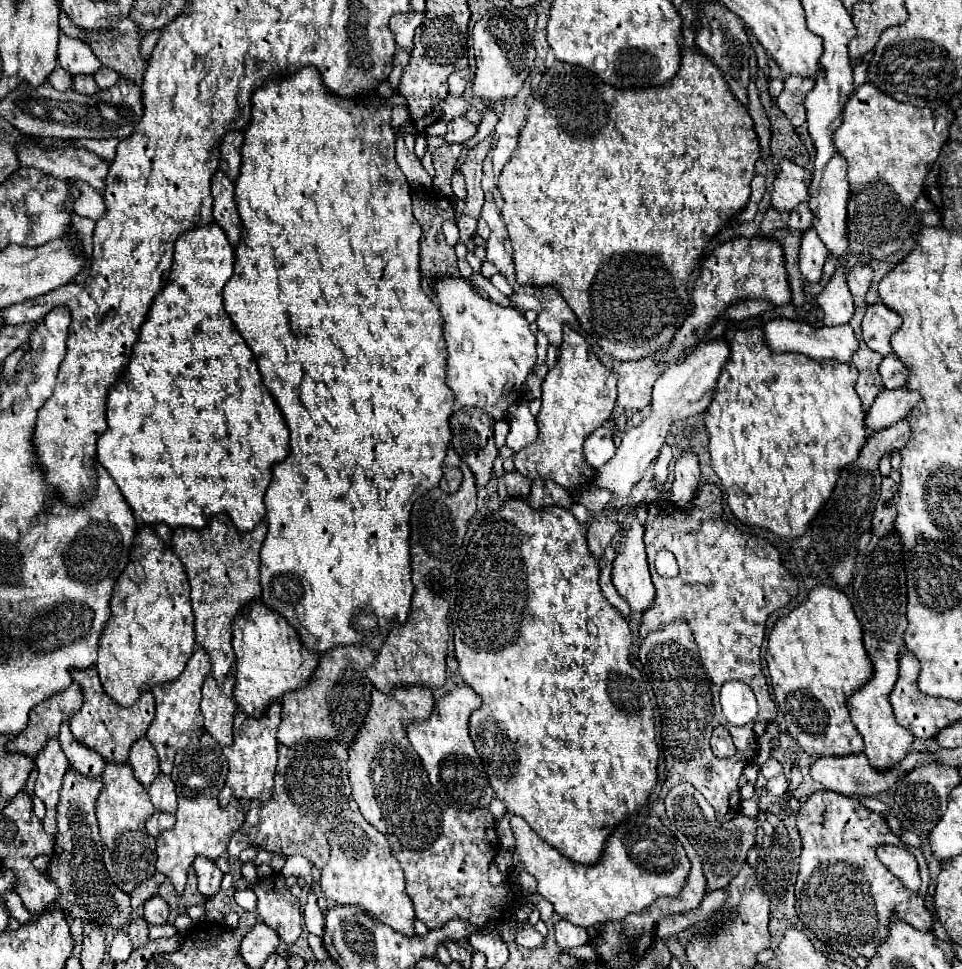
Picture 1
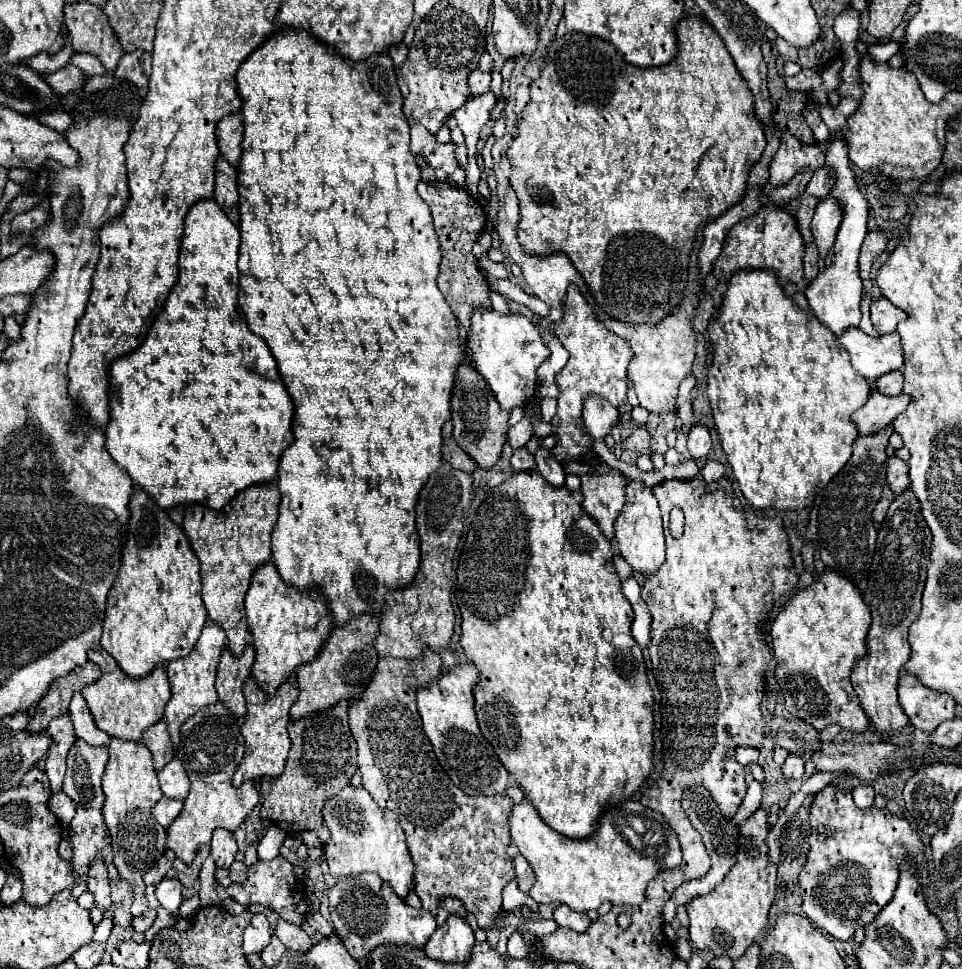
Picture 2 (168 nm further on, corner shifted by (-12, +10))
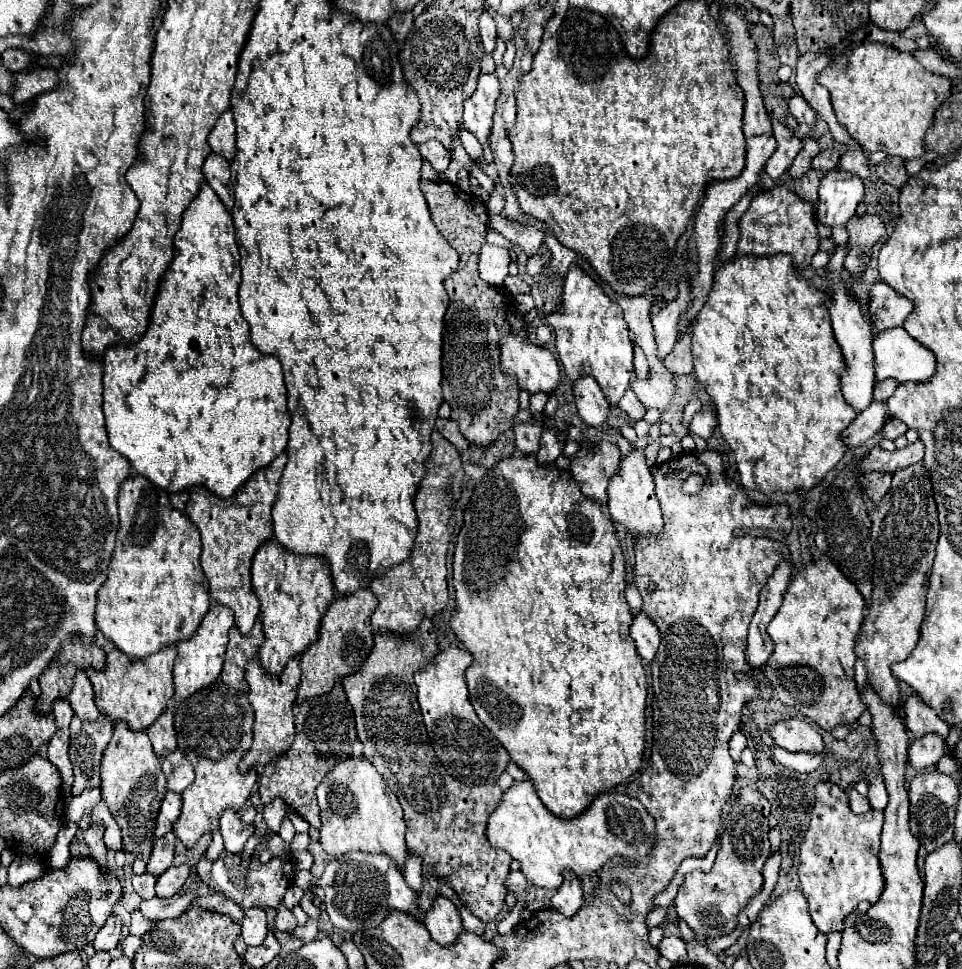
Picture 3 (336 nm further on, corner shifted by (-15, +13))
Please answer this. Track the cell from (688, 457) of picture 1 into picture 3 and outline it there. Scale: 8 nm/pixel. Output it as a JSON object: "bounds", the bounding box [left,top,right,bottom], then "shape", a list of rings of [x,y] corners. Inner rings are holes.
{"bounds":[690,405,716,439],"shape":[[[702,405],[702,409],[692,417],[690,421],[690,433],[702,437],[702,439],[710,439],[710,435],[714,433],[716,427],[716,413],[710,405]]]}

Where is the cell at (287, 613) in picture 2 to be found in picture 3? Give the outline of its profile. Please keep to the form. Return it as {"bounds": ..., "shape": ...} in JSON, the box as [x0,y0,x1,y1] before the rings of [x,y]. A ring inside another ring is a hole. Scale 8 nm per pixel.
{"bounds":[252,539,334,675],"shape":[[[270,539],[260,545],[252,559],[252,587],[262,603],[260,619],[264,625],[264,643],[260,645],[258,657],[268,673],[280,675],[288,659],[302,653],[318,639],[320,621],[334,601],[330,565],[324,557],[296,555]]]}

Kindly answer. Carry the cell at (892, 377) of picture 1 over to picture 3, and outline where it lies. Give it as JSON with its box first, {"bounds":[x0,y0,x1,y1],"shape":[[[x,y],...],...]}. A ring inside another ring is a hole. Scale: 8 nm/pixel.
{"bounds":[874,379,898,403],"shape":[[[888,379],[888,381],[878,381],[878,383],[874,385],[874,399],[880,401],[880,403],[884,403],[884,401],[894,393],[896,387],[898,387],[898,383],[892,381],[892,379]]]}

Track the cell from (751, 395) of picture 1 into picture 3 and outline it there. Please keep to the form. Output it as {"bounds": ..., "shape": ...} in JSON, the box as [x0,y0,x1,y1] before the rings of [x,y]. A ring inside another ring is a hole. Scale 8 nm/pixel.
{"bounds":[692,253,856,495],"shape":[[[778,253],[772,257],[754,257],[754,255],[742,255],[728,261],[722,261],[714,275],[714,287],[710,291],[710,299],[704,305],[704,309],[696,317],[696,325],[692,327],[692,357],[694,357],[694,375],[696,379],[706,387],[708,395],[712,397],[716,415],[718,415],[718,427],[724,437],[724,441],[732,447],[736,453],[736,467],[742,479],[744,489],[752,491],[758,489],[764,495],[770,495],[774,491],[796,491],[796,489],[810,489],[814,487],[830,469],[836,467],[836,463],[844,457],[846,445],[840,441],[840,433],[854,421],[856,411],[844,401],[840,391],[840,371],[844,369],[844,359],[840,353],[840,347],[834,339],[828,309],[824,309],[824,291],[814,287],[804,277],[798,277],[792,257],[786,253]]]}

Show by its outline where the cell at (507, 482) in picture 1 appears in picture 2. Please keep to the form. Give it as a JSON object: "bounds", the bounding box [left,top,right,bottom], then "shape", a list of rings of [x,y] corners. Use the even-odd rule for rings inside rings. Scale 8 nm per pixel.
{"bounds":[511,448,535,472],"shape":[[[525,448],[513,450],[511,468],[513,468],[513,472],[531,472],[531,470],[535,470],[535,458],[533,458],[533,454],[529,454]]]}

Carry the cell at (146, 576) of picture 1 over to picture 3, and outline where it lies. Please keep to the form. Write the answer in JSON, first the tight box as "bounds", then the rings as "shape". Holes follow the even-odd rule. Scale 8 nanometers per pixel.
{"bounds":[96,473,210,657],"shape":[[[132,473],[118,493],[118,537],[112,561],[108,565],[108,579],[96,595],[96,627],[128,657],[148,657],[160,647],[174,645],[194,635],[204,613],[210,607],[208,581],[200,567],[200,533],[196,525],[178,509],[170,505],[164,489],[152,485],[146,477]]]}

